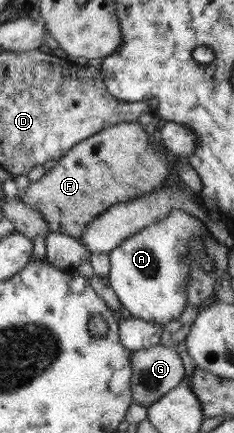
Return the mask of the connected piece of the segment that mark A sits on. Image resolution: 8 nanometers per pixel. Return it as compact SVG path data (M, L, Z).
M171 211L167 218L126 238L109 253L110 286L132 317L140 317L164 327L182 314L186 304L187 283L194 258L187 254L187 241L209 234L208 228L188 214Z

